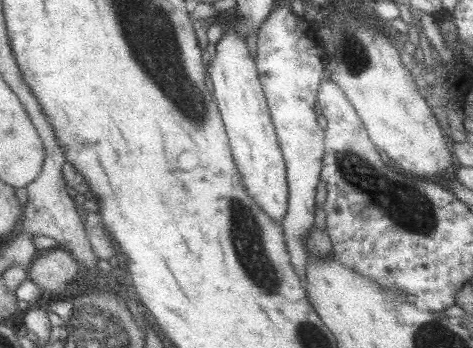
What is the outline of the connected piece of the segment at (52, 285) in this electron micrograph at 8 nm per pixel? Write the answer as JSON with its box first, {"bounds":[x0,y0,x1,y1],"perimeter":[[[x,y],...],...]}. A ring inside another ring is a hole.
{"bounds":[28,246,80,298],"perimeter":[[[61,246],[38,253],[28,268],[28,279],[44,289],[50,298],[65,297],[65,288],[74,280],[80,266],[77,258]]]}

